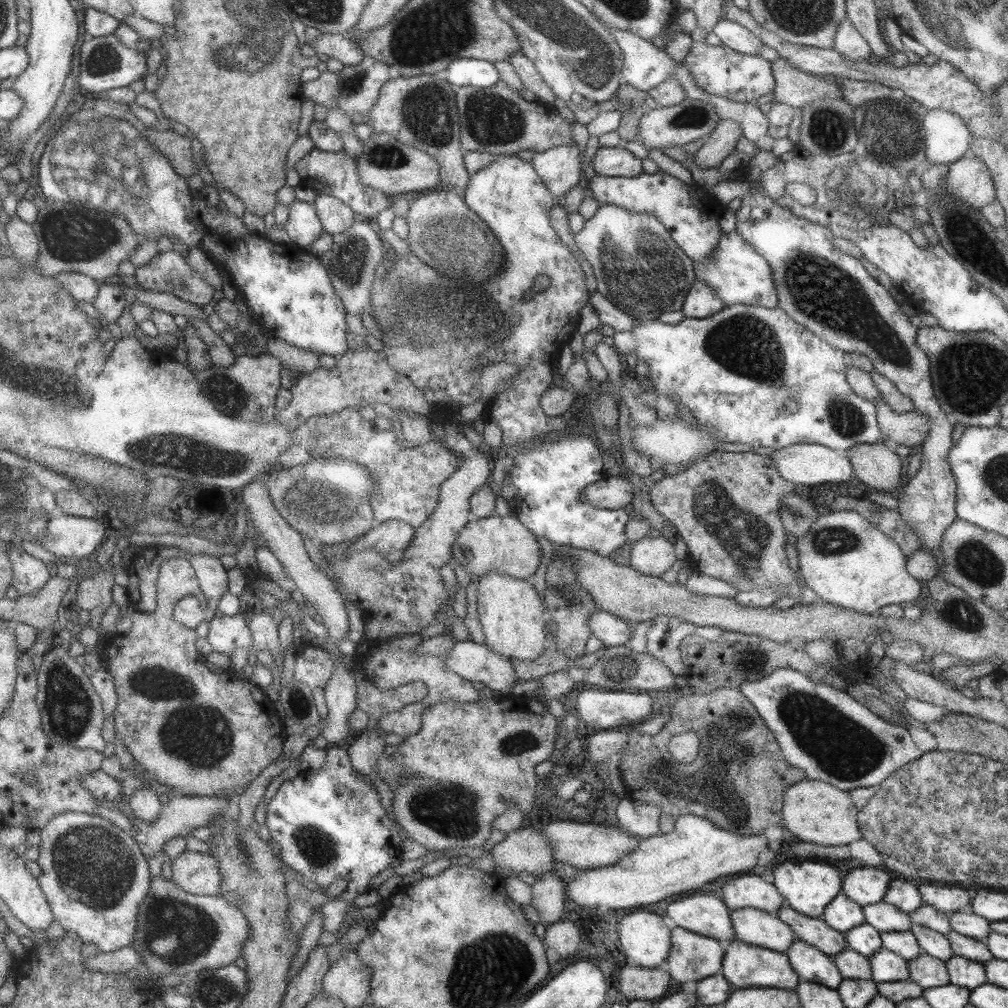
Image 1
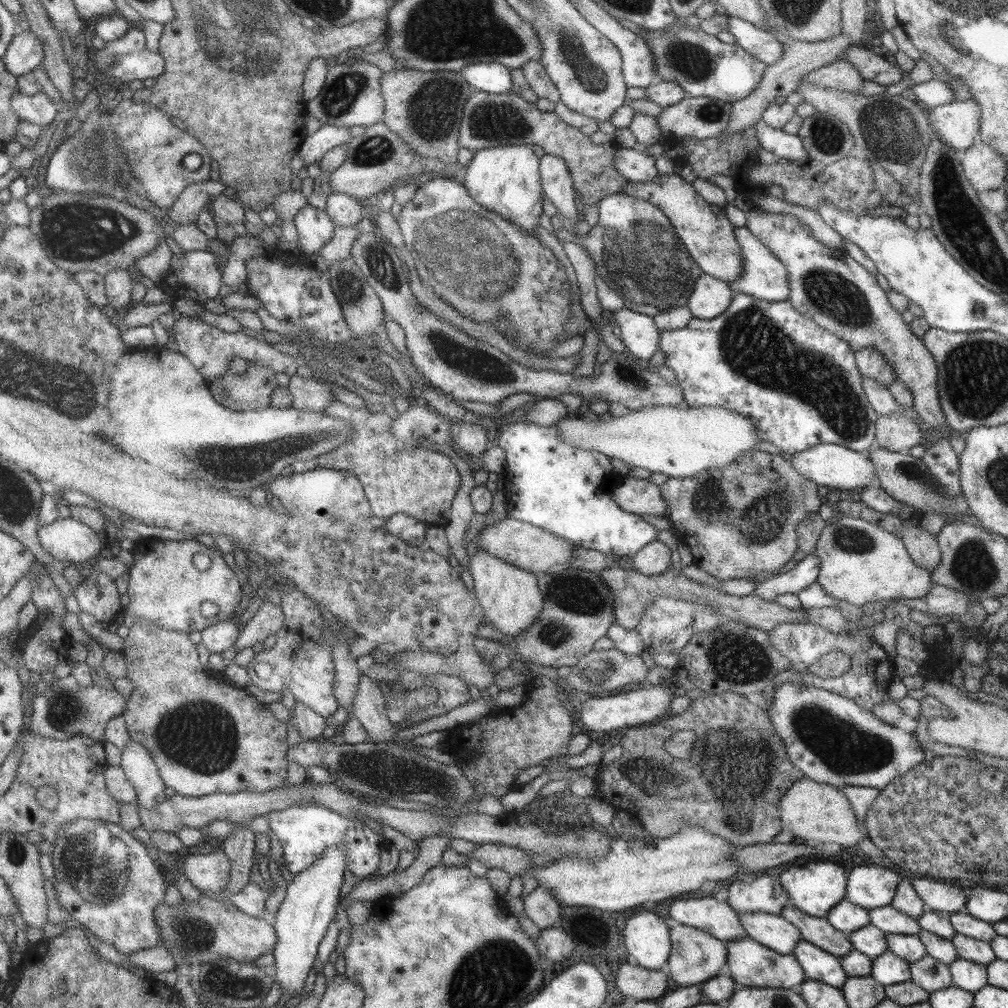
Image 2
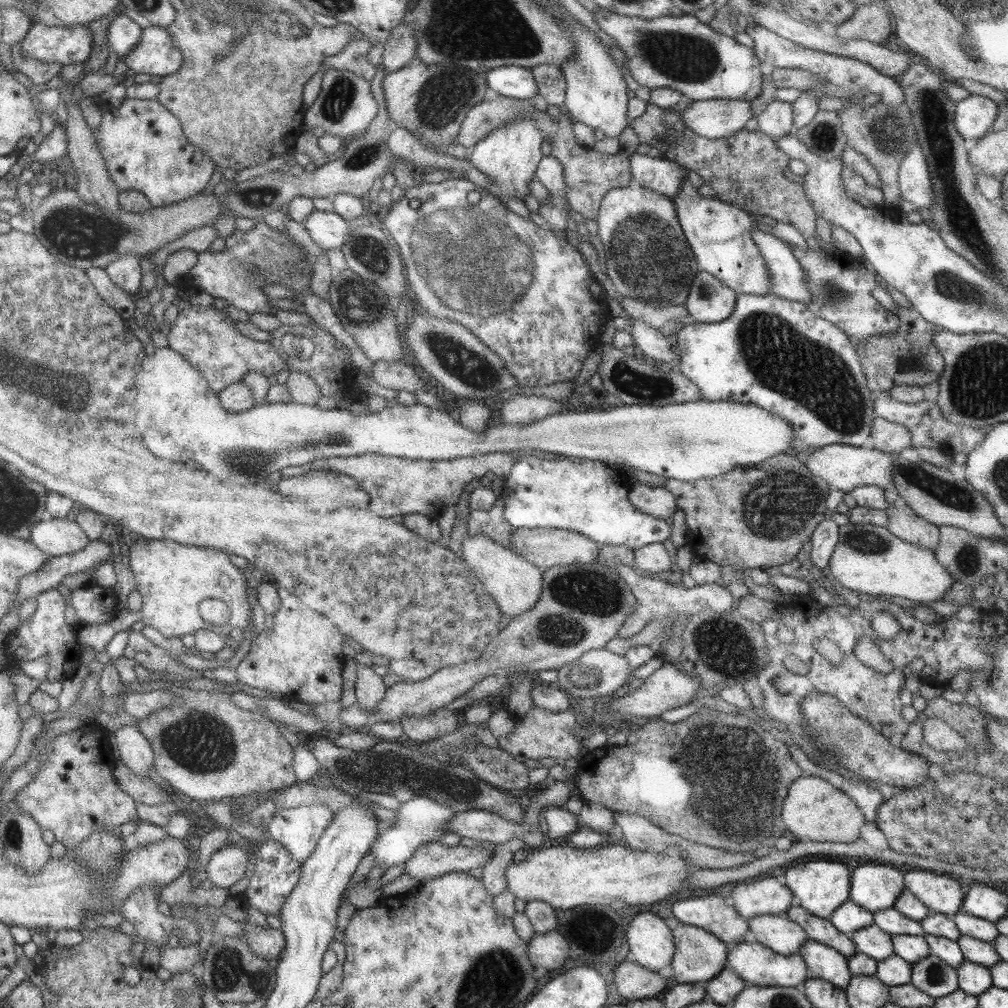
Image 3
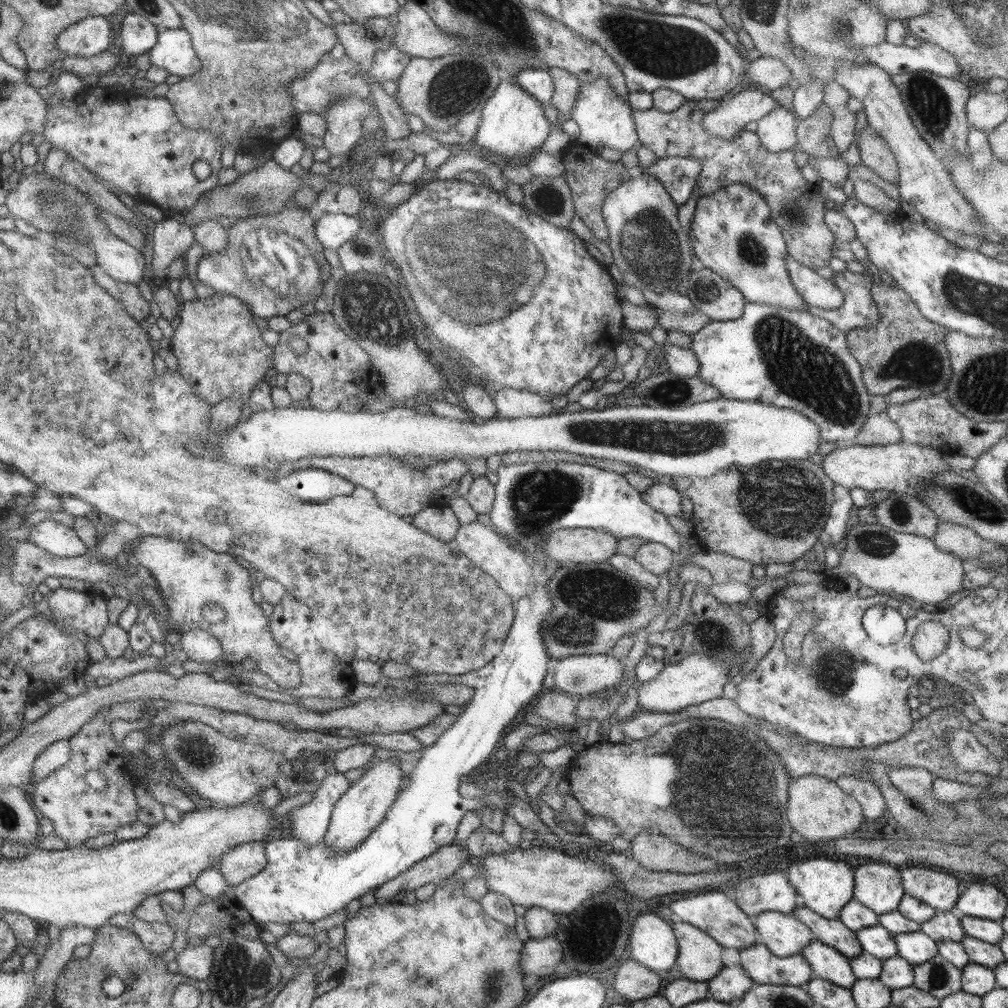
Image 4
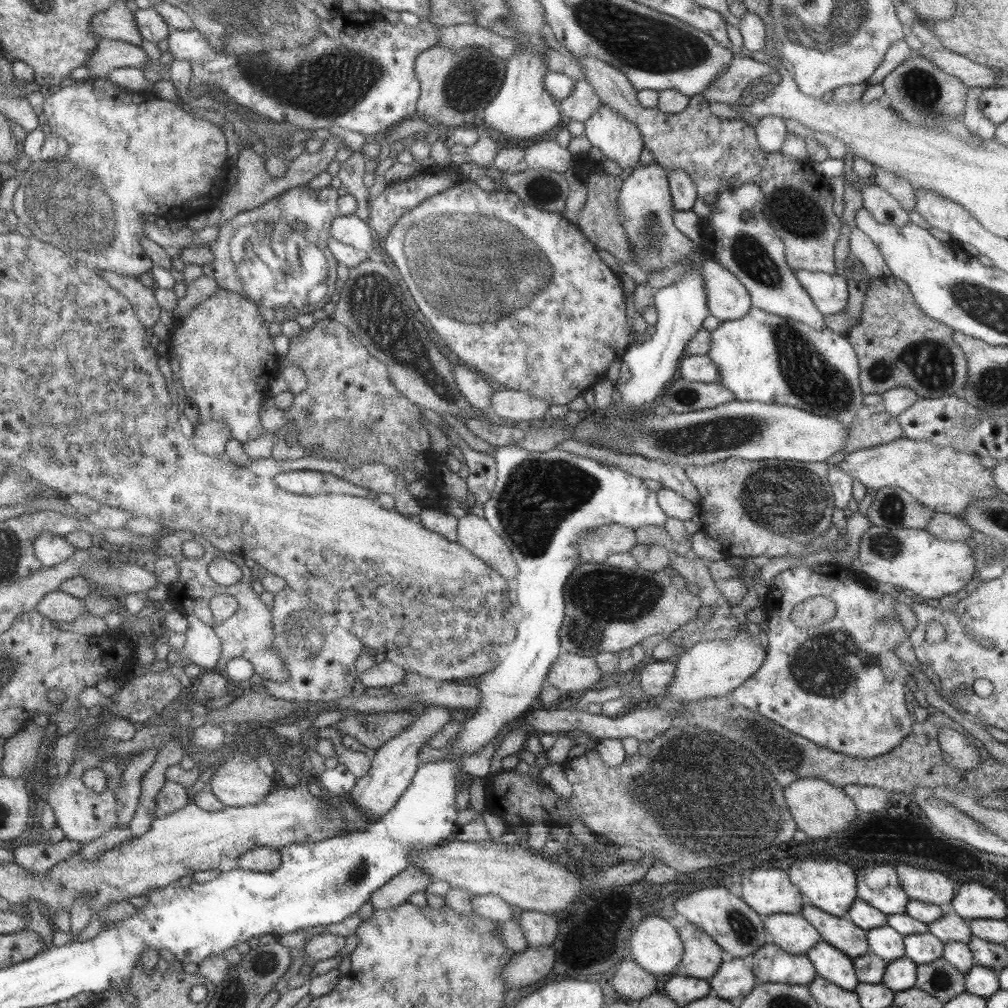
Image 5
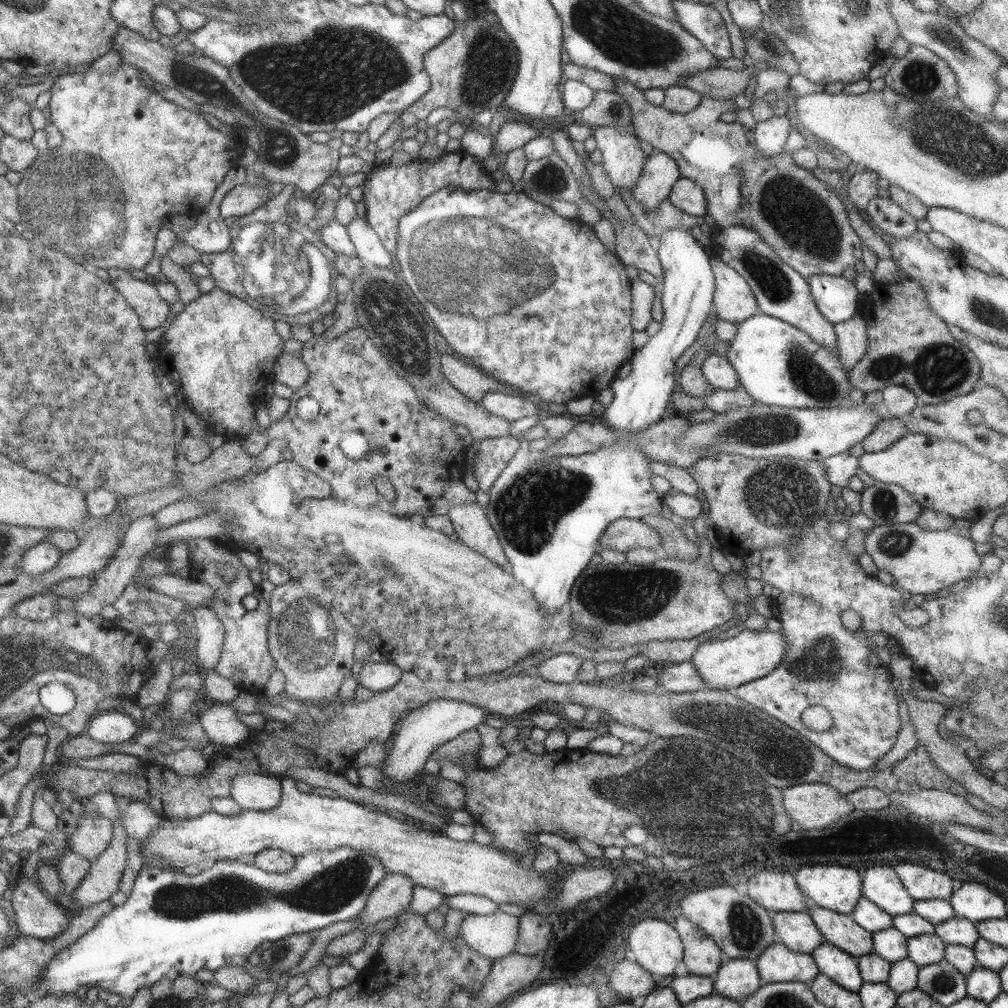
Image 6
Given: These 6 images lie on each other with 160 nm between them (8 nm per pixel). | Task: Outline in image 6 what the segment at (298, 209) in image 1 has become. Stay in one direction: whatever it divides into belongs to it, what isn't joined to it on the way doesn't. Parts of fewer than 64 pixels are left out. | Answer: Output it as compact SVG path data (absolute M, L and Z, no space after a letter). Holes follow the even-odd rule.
M356 217L349 222L347 234L354 244L356 256L364 263L383 267L390 267L391 256L388 250L381 244L377 233L373 231L364 217Z

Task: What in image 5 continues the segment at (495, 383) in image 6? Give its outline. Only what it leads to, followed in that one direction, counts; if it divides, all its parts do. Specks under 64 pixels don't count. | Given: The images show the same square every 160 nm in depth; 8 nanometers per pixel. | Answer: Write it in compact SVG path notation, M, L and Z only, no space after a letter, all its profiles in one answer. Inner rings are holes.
M453 368L454 381L463 398L475 409L489 410L493 389L480 373L471 368Z

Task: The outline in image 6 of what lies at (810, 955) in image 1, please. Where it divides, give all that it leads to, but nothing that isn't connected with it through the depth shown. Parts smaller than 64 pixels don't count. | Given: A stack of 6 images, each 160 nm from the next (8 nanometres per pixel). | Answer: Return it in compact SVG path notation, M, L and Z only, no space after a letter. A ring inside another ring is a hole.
M822 940L810 955L819 972L829 980L854 993L860 989L862 978L856 958L825 940Z

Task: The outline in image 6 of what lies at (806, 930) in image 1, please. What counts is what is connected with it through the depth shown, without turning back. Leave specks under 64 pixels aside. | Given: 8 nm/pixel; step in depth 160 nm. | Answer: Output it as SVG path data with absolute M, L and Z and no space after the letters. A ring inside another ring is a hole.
M820 906L806 909L823 940L857 958L872 952L872 932L861 928L850 915L839 914Z

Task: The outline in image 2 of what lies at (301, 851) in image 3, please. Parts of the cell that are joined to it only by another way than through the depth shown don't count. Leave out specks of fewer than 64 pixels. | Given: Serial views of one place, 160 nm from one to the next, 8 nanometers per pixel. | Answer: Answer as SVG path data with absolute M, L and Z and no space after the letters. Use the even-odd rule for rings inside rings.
M291 803L284 809L268 812L265 817L271 832L281 842L285 868L294 875L311 866L327 849L341 845L347 854L347 867L344 870L349 870L357 880L363 879L376 872L379 854L387 844L384 835L374 833L363 822L345 818L319 803Z

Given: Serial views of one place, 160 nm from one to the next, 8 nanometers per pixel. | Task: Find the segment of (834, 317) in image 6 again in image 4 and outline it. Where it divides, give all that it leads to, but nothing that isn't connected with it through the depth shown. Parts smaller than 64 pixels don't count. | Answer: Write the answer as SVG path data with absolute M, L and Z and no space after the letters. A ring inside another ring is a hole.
M785 255L784 263L791 284L807 307L829 310L842 303L841 291L830 279L823 279L789 255Z

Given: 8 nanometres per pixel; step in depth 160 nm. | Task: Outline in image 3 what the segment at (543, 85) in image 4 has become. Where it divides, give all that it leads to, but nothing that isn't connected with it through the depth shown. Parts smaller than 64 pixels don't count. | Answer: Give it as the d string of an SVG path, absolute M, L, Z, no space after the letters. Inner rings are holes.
M502 66L485 72L487 87L508 98L529 100L537 94L535 80L530 69Z

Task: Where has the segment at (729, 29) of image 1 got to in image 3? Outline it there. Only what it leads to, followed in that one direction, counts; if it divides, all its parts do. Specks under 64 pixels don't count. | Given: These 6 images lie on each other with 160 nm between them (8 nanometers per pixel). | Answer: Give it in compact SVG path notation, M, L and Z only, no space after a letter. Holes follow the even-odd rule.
M751 21L745 25L744 32L753 40L752 51L760 62L767 62L777 68L808 70L811 74L817 74L817 76L823 76L823 78L827 79L832 89L840 88L846 92L861 91L864 94L877 95L879 96L879 104L885 104L891 110L904 101L903 90L897 82L897 78L884 76L876 68L858 61L856 58L845 58L844 56L797 46L794 42L785 40L785 38L777 36L774 32L761 28L761 26Z

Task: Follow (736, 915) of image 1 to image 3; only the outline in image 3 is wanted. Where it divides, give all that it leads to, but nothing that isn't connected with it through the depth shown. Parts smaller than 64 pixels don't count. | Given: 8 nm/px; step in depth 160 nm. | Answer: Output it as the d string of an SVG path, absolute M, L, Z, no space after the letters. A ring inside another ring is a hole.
M760 914L746 921L748 922L749 930L754 934L757 942L783 956L797 953L800 946L807 940L805 931L801 926L791 922L784 914Z

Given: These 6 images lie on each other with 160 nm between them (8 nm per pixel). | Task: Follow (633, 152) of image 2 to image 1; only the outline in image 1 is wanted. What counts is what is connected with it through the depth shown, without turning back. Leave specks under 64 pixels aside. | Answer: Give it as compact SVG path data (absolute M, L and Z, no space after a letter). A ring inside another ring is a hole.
M598 147L594 156L594 172L605 177L634 177L643 173L641 160L623 147Z

